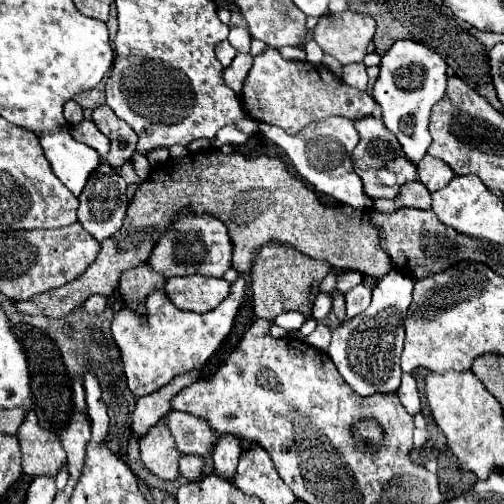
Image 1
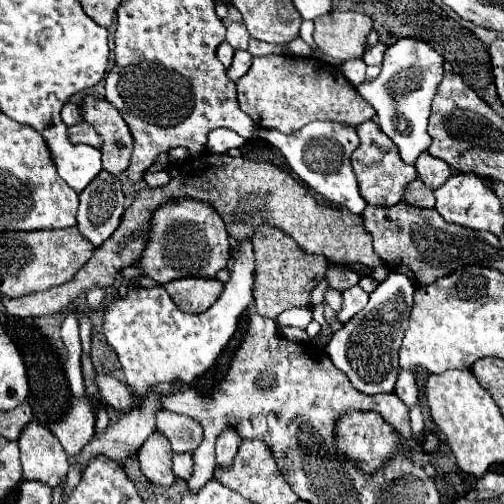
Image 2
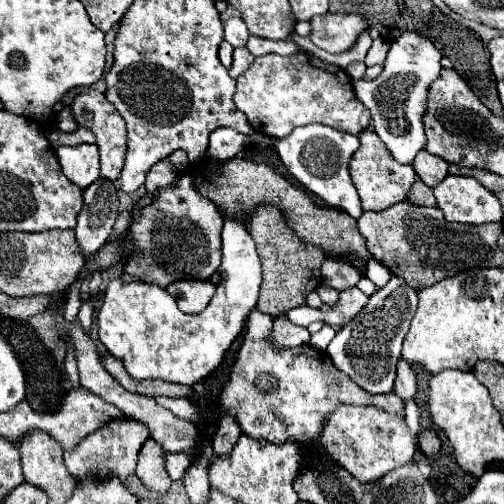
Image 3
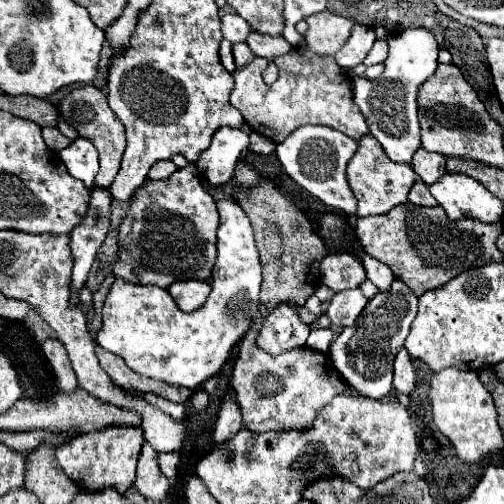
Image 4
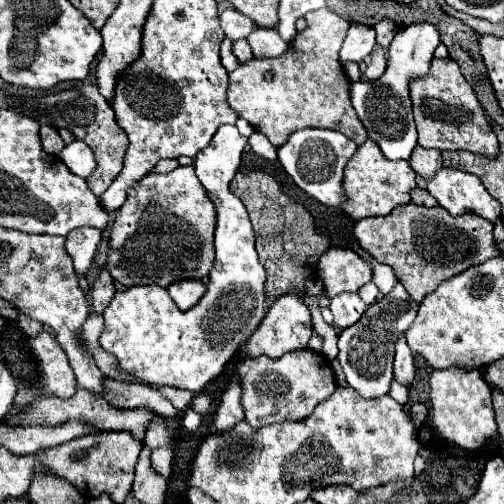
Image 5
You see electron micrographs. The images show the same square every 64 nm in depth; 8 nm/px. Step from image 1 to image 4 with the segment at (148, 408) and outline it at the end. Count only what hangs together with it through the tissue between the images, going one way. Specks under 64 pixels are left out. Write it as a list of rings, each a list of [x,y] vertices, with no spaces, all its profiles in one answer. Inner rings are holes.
[[[110,426],[98,432],[78,434],[76,438],[60,444],[56,448],[56,460],[64,474],[72,478],[80,490],[98,492],[104,488],[116,488],[120,494],[124,494],[134,484],[134,472],[142,444],[144,436],[140,428]]]

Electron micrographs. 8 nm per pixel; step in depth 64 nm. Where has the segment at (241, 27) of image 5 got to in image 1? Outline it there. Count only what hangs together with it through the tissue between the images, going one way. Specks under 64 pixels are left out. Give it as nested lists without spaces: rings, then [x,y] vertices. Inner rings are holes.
[[[232,26],[230,28],[230,34],[228,34],[228,42],[238,50],[238,52],[248,52],[250,50],[250,34],[246,28],[236,28]]]

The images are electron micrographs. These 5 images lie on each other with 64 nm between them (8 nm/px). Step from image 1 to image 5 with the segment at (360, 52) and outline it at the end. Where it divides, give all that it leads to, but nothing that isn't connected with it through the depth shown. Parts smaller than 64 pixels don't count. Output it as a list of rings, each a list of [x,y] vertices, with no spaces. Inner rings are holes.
[[[328,8],[306,14],[306,20],[306,30],[298,32],[282,56],[254,58],[230,72],[228,104],[276,148],[280,148],[292,132],[302,128],[340,130],[360,146],[368,136],[350,104],[350,80],[338,60],[338,52],[350,24]],[[266,72],[274,74],[270,82],[264,78]]]

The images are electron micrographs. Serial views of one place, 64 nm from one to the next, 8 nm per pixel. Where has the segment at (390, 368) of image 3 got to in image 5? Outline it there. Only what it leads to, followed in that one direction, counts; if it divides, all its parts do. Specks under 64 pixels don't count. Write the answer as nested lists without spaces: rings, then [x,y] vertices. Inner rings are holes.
[[[398,284],[392,294],[384,296],[384,304],[372,304],[364,316],[350,328],[342,330],[338,336],[338,362],[344,368],[348,384],[364,398],[380,398],[388,394],[392,382],[392,360],[394,342],[398,334],[404,334],[414,321],[418,304],[408,296],[408,292]]]

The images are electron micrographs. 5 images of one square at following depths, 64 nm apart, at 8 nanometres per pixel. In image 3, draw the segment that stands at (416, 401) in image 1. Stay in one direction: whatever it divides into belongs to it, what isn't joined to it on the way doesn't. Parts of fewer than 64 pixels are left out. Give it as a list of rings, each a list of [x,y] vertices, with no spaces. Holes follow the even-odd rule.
[[[400,358],[398,364],[398,376],[396,376],[396,382],[394,382],[394,392],[402,398],[402,400],[408,400],[416,394],[416,376],[414,376],[414,370],[410,368],[410,364]]]

